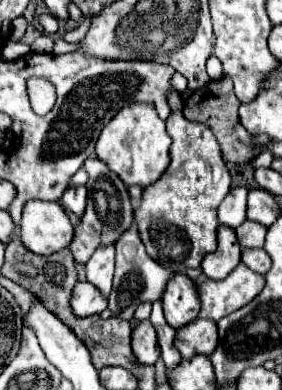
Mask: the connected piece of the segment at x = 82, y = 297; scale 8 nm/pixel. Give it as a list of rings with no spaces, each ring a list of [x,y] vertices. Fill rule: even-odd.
[[[76,283],[74,293],[72,293],[72,309],[78,317],[90,317],[90,315],[98,315],[108,307],[106,297],[102,295],[102,291],[98,291],[92,283]]]

